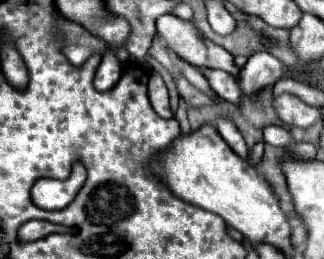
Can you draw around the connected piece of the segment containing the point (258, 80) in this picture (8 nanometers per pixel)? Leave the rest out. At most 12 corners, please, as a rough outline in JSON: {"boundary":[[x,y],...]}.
{"boundary":[[267,51],[249,57],[239,71],[245,95],[285,77],[285,65]]}

